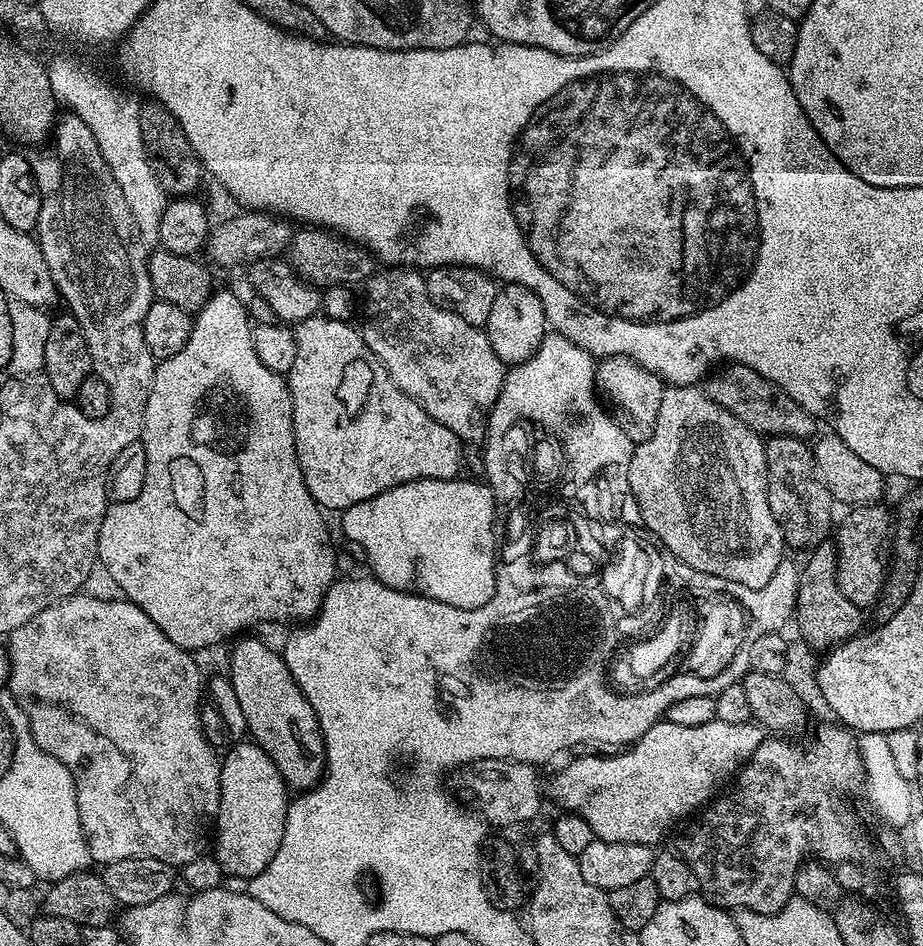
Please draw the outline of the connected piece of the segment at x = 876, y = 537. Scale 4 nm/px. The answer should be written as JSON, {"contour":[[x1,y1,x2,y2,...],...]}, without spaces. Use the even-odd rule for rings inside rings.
{"contour":[[883,503,861,504,853,507,844,517,839,517,834,528,836,546,836,581,838,590,846,594,854,606,862,610,875,605,884,588,884,578,890,563,890,537,894,527,894,516,883,508]]}

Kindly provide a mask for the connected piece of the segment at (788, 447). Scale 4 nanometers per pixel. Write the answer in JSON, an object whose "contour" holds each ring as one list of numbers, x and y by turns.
{"contour":[[769,436,764,449,768,463,768,501,789,549,811,550,829,539,834,528,834,501,819,476,811,447,793,436]]}

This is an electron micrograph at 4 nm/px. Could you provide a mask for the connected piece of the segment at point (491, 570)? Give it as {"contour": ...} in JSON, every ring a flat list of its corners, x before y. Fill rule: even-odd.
{"contour":[[464,479,411,480,357,503,360,507,360,536,366,536,366,551,362,556,364,560,368,559,375,579,381,580,387,588,414,592,462,610,474,610,490,602,496,580,492,536,498,531,498,501,487,483]]}

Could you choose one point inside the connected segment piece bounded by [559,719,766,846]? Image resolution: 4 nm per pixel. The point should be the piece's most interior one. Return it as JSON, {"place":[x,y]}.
{"place":[637,796]}

